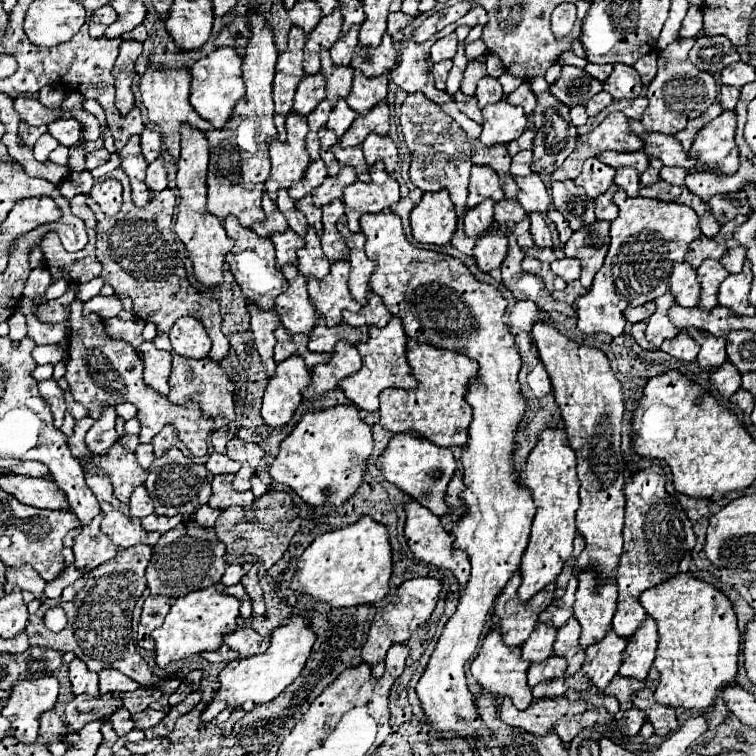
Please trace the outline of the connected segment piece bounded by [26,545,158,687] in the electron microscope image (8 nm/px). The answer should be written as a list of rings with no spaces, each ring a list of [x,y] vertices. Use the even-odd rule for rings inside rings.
[[[136,545],[130,549],[118,551],[118,555],[104,565],[98,565],[88,573],[86,585],[82,591],[72,599],[46,599],[42,601],[40,609],[28,617],[26,625],[26,635],[30,637],[30,645],[38,647],[52,647],[60,651],[74,651],[78,659],[86,663],[90,671],[102,671],[102,669],[118,669],[136,683],[148,687],[158,681],[148,669],[146,659],[136,651],[136,645],[132,641],[132,631],[130,631],[130,621],[132,621],[132,609],[146,589],[146,577],[144,571],[148,567],[148,561],[152,557],[152,547],[150,545]],[[60,605],[64,607],[68,615],[68,625],[60,633],[52,633],[44,627],[42,617],[46,609]]]

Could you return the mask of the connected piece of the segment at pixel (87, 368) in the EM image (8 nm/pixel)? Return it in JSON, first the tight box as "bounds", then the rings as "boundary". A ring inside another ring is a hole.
{"bounds":[64,299,214,457],"boundary":[[[78,299],[70,305],[68,327],[70,327],[70,337],[68,337],[68,361],[66,361],[64,377],[76,401],[86,405],[90,411],[92,407],[96,407],[96,415],[92,413],[94,419],[102,415],[104,407],[116,407],[118,403],[128,401],[136,405],[140,413],[140,423],[142,423],[139,433],[140,443],[150,443],[166,423],[172,423],[180,431],[180,439],[186,443],[188,451],[194,457],[206,455],[206,439],[214,431],[214,419],[206,415],[196,401],[170,405],[170,401],[164,395],[150,389],[142,379],[144,363],[140,355],[134,351],[134,347],[130,347],[126,341],[108,337],[104,331],[102,319],[96,313],[84,315],[84,303]],[[132,363],[134,363],[134,369],[128,371],[128,365]]]}

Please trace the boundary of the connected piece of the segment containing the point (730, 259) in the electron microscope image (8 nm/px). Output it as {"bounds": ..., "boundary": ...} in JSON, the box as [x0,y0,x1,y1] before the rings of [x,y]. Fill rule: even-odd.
{"bounds":[720,243,746,273],"boundary":[[[730,243],[728,251],[724,253],[724,257],[720,261],[726,265],[726,269],[730,273],[738,273],[742,269],[740,263],[744,263],[744,257],[746,257],[746,249],[742,245],[738,245],[738,243]]]}

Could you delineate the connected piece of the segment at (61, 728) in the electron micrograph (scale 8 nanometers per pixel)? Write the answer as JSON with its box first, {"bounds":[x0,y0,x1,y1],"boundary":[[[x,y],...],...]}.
{"bounds":[40,709,66,741],"boundary":[[[50,709],[50,711],[44,711],[40,715],[40,723],[42,723],[42,731],[48,729],[50,731],[50,741],[60,741],[60,735],[66,733],[66,725],[64,721],[60,719],[60,715],[56,713],[56,709]]]}

